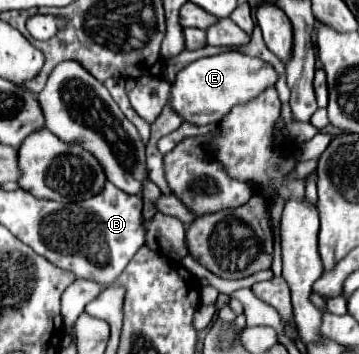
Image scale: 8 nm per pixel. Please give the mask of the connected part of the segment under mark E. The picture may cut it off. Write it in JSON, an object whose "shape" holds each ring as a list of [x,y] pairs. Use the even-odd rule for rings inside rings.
{"shape":[[[224,52],[210,58],[200,58],[182,68],[170,86],[166,104],[192,126],[218,124],[222,116],[226,116],[234,106],[256,98],[264,88],[274,86],[276,80],[278,74],[264,60],[238,52]]]}

